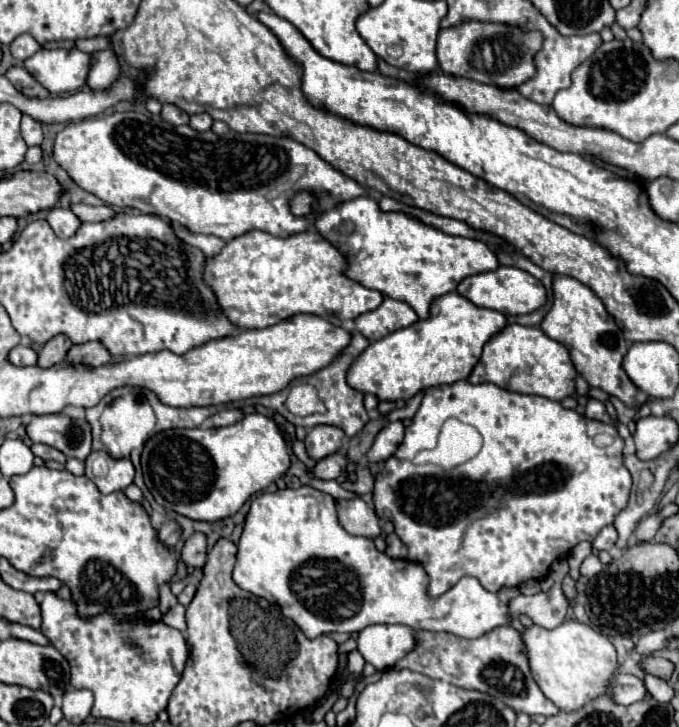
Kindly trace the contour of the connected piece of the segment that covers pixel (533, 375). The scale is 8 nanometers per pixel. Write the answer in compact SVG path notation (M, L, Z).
M517 323L507 325L483 347L483 355L469 375L471 383L495 383L507 391L541 395L553 401L575 395L575 379L577 369L563 343L549 339L539 327L523 327Z

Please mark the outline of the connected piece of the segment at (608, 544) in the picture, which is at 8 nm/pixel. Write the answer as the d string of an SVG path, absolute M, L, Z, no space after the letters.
M607 525L601 529L601 533L597 535L597 539L593 541L593 547L597 551L609 551L617 541L617 529L613 525Z

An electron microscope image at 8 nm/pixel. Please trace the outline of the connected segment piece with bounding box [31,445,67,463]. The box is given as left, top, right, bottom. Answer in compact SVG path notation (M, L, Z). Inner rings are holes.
M33 445L31 451L33 451L37 457L41 457L43 461L47 461L47 459L55 459L55 461L59 461L59 463L65 463L65 461L67 461L67 457L65 457L63 453L59 453L57 449L53 449L53 447L49 447L49 445Z

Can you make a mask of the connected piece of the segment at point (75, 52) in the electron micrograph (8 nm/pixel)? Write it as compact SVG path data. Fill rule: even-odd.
M41 49L25 59L25 69L51 93L73 93L87 83L91 55L79 49Z

